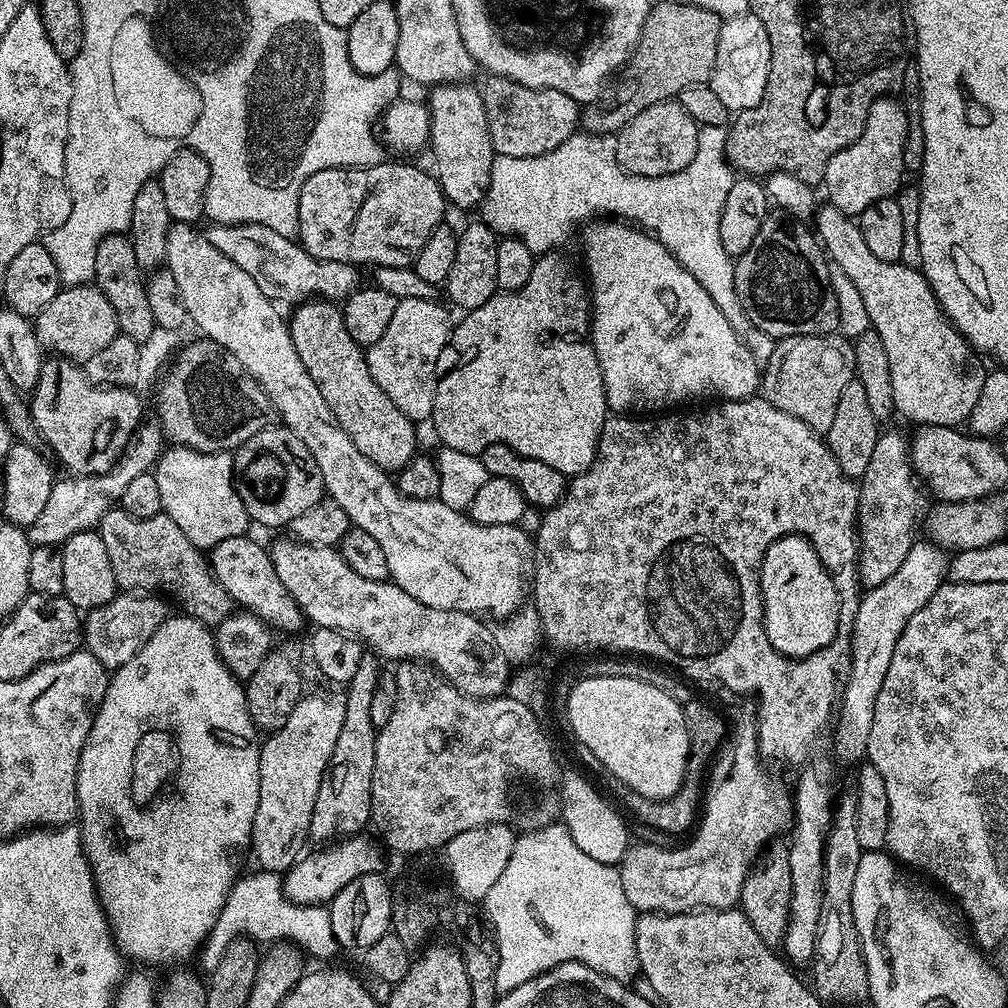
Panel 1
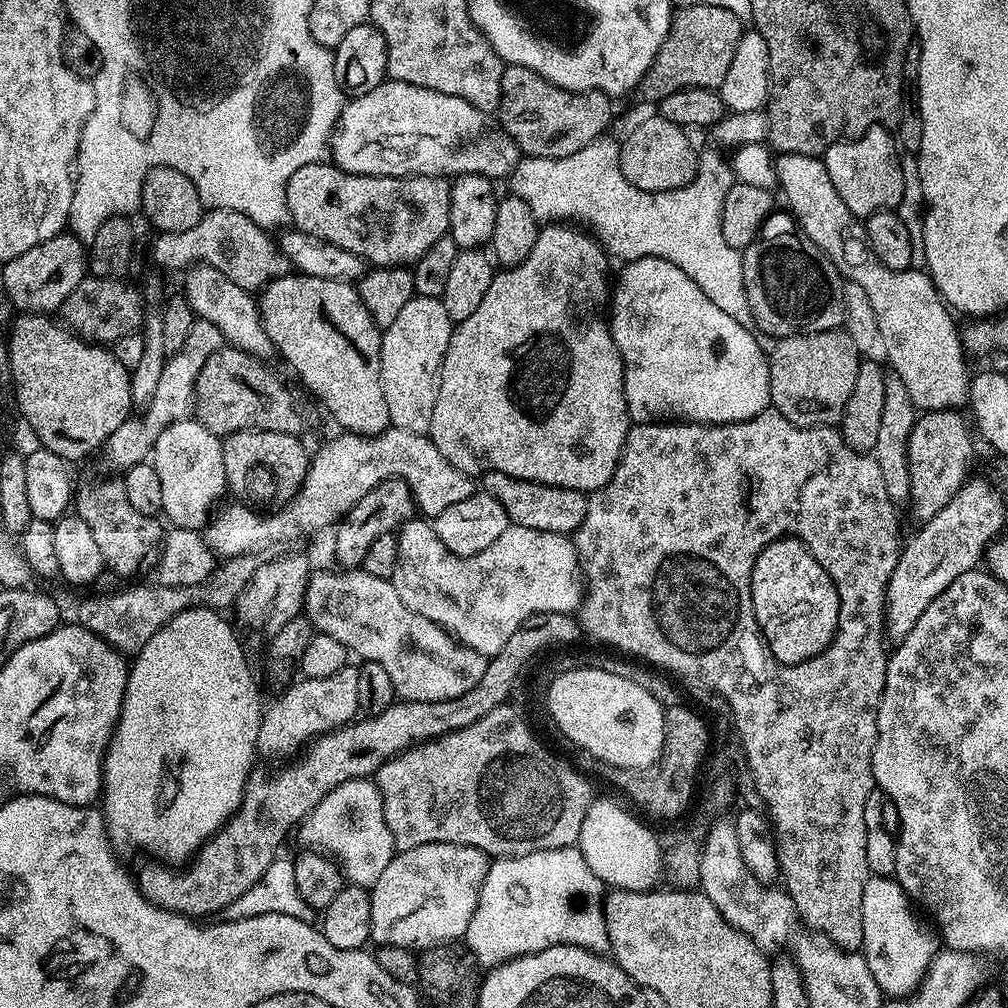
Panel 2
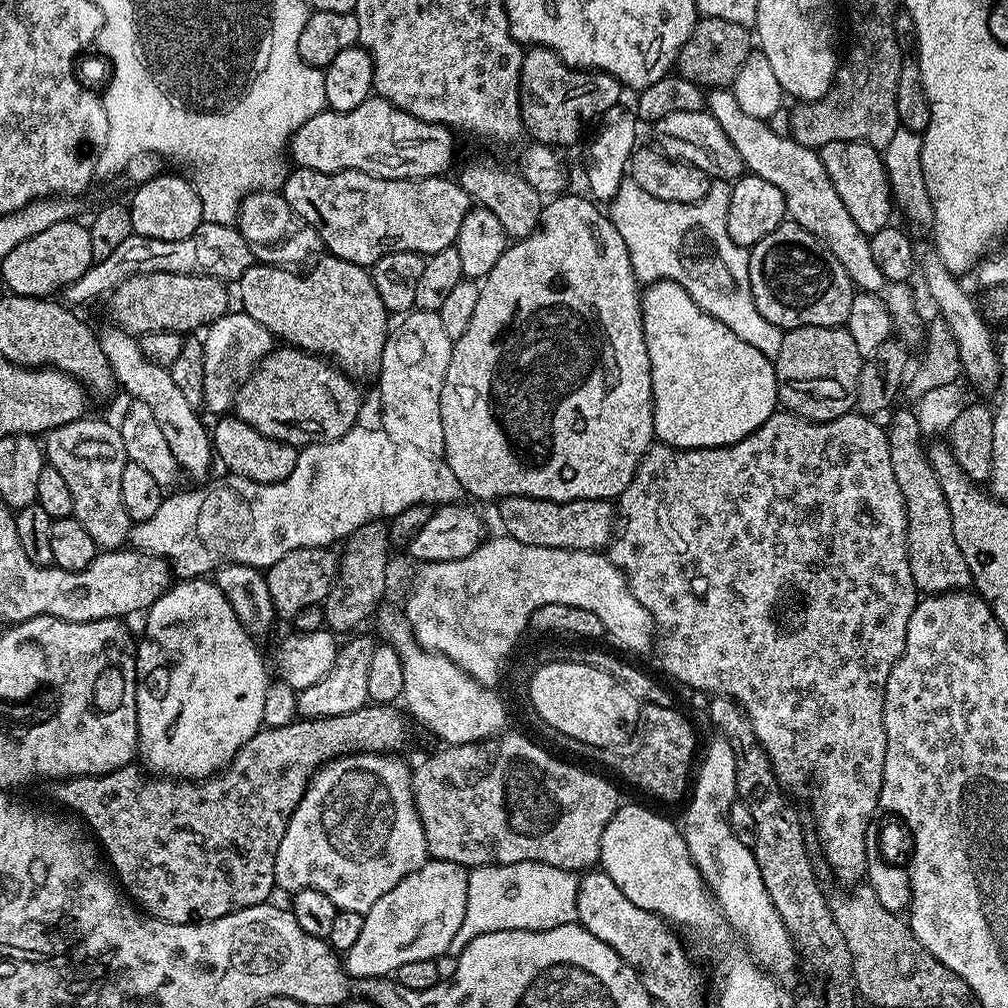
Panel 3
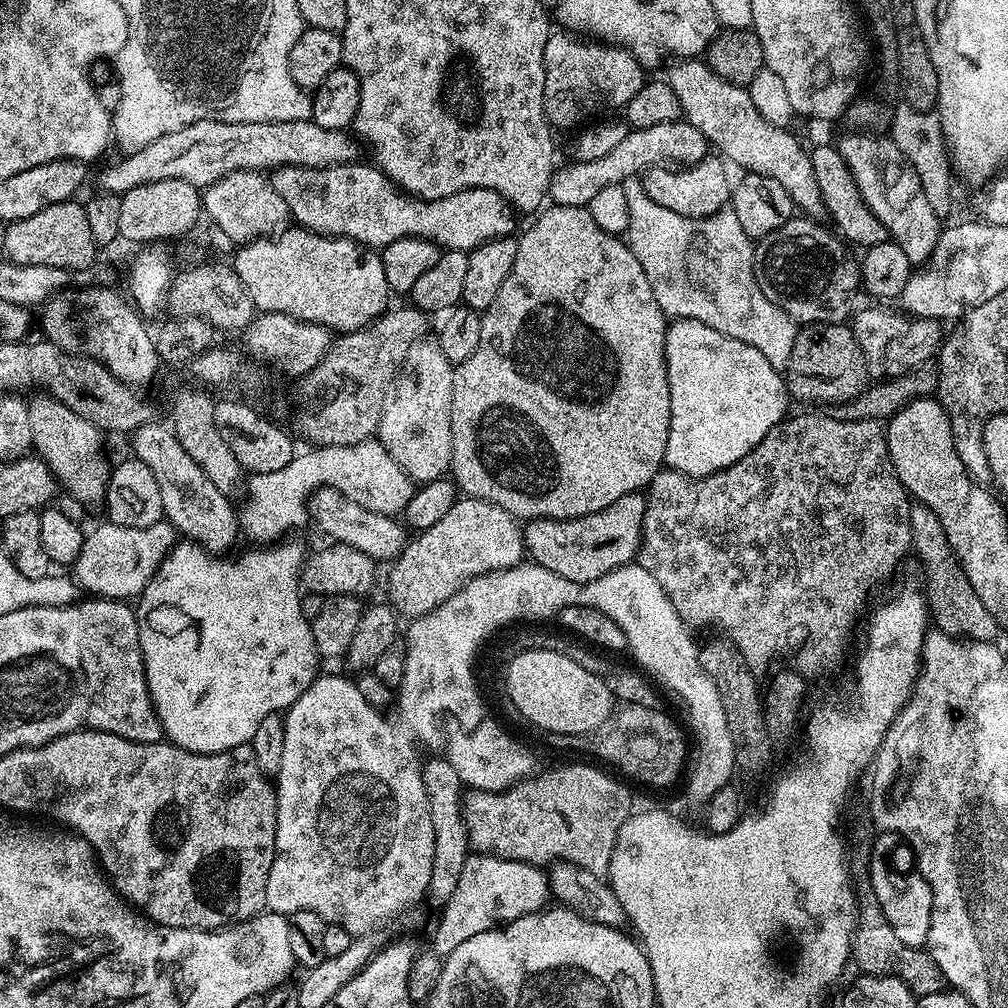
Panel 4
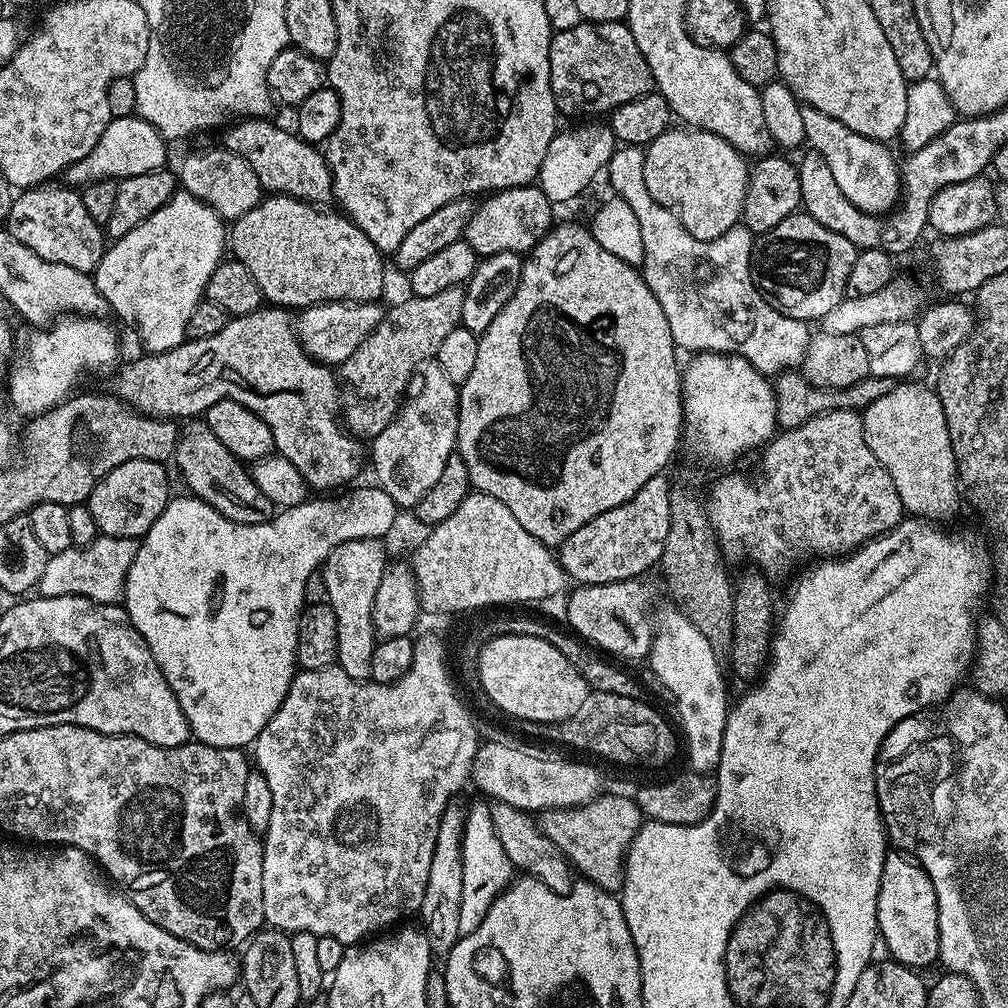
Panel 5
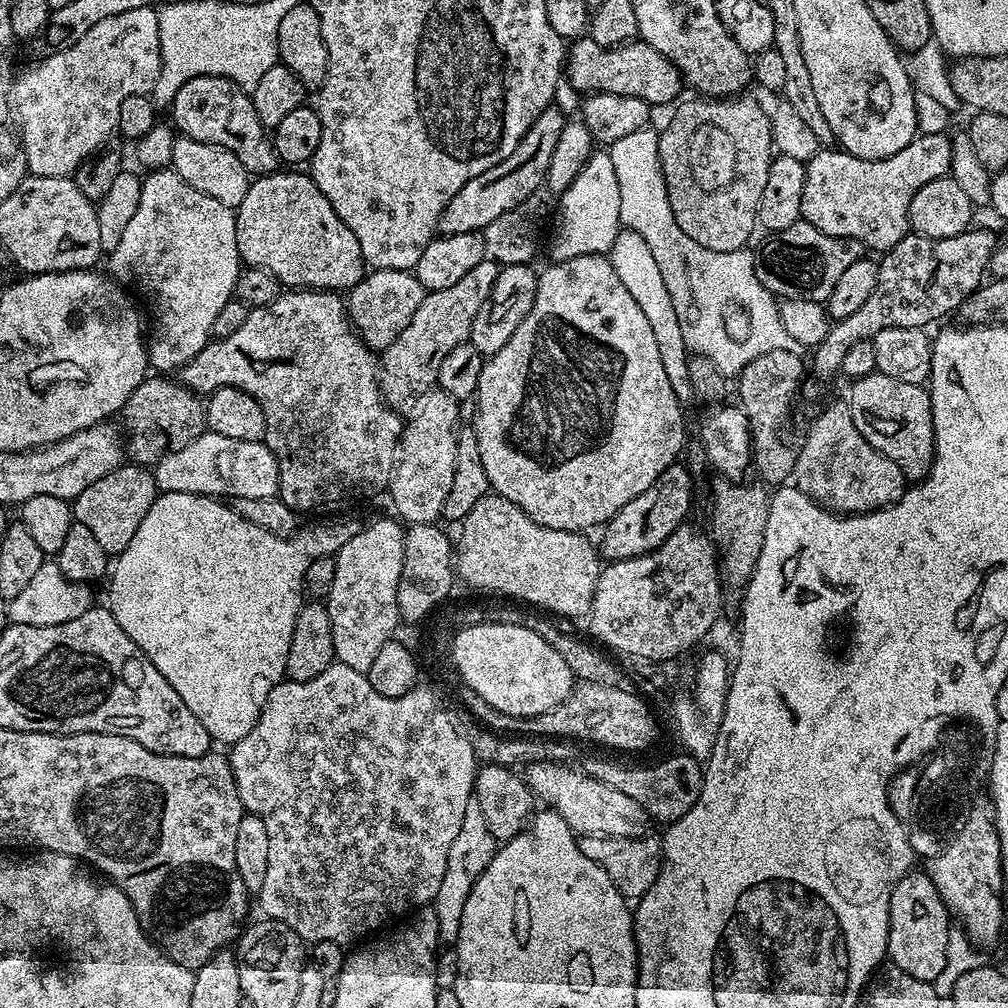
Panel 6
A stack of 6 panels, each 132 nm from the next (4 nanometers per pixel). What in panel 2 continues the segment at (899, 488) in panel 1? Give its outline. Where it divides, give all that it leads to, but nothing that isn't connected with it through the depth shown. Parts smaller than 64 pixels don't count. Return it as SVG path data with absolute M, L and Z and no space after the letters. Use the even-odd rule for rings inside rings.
M947 408L941 412L917 415L908 442L909 494L912 516L917 522L934 518L960 487L969 479L972 459L976 456L973 429L964 421L963 411Z

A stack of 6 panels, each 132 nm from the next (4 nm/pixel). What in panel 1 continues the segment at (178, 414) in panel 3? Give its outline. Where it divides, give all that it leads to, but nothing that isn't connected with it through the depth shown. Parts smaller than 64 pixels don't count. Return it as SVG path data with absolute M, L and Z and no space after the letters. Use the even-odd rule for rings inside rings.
M168 446L156 461L158 490L162 494L163 515L174 518L182 534L201 550L210 550L226 538L243 536L249 531L248 511L236 492L232 475L232 452L199 452Z

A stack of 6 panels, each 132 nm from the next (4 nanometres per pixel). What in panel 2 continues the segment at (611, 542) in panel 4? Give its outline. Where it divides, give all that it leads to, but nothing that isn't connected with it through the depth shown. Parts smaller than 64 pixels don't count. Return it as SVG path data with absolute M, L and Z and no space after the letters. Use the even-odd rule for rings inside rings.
M486 472L482 477L483 491L497 499L505 507L511 523L526 526L530 530L543 532L563 532L575 534L578 526L582 526L582 518L586 518L588 496L578 490L546 486L533 480L510 478L510 474Z

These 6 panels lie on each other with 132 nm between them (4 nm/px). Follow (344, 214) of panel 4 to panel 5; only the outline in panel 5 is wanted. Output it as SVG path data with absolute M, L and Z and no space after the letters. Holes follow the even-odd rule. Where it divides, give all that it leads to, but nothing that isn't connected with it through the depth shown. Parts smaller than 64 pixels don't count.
M240 118L233 128L224 132L223 147L238 154L258 174L258 182L265 193L293 196L317 206L327 205L333 199L332 175L328 159L317 145L307 144L295 131L279 128L268 118ZM538 186L502 188L499 192L485 195L481 200L484 201L475 205L463 234L463 239L476 251L477 257L503 252L527 254L554 226L554 205Z

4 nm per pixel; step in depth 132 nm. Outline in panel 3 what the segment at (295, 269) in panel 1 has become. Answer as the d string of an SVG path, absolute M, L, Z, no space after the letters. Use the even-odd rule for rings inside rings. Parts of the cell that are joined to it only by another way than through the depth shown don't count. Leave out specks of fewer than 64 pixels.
M203 223L190 238L178 238L178 242L162 242L158 238L142 238L132 235L116 247L106 258L93 262L80 278L62 289L63 303L69 306L88 304L91 300L107 297L126 278L151 272L166 274L190 274L191 276L213 276L225 282L239 281L240 275L252 267L254 261L246 238L242 238L239 227Z

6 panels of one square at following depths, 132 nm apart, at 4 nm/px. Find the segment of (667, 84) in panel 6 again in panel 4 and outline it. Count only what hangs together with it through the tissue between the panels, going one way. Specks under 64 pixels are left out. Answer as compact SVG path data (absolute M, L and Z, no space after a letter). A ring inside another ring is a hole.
M567 30L559 31L549 35L544 47L544 113L548 115L548 123L553 129L572 128L575 124L580 126L599 117L599 112L608 114L611 108L623 109L638 94L646 81L646 68L627 48L618 44L589 42Z

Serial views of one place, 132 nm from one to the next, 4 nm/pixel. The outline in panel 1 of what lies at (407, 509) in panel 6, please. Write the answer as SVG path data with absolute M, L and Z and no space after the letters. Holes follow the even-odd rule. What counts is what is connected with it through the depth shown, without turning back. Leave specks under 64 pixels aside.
M406 298L405 300L396 301L396 309L390 318L390 326L367 348L366 355L368 358L368 369L370 378L382 386L386 398L402 410L414 422L431 421L432 411L434 410L434 394L436 393L436 382L438 371L436 367L440 364L440 355L447 349L450 344L450 323L448 324L448 312L436 300L427 300L426 298Z

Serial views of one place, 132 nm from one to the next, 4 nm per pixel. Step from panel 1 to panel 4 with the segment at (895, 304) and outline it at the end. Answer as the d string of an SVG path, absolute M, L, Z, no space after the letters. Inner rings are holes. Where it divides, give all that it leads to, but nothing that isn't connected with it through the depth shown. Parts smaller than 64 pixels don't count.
M680 58L673 64L676 65L666 74L666 81L678 96L683 112L683 119L687 120L690 126L702 130L702 134L708 139L709 145L715 151L717 148L721 152L717 153L729 165L737 164L738 167L744 168L740 170L743 170L745 173L762 174L766 178L774 178L774 182L782 182L786 194L790 194L793 205L799 211L801 208L804 211L801 213L805 217L823 217L825 210L824 203L822 202L822 192L818 190L818 178L814 178L814 166L812 165L809 149L807 147L804 149L791 136L791 131L788 128L770 126L770 122L766 122L762 118L762 114L758 114L758 110L754 110L754 102L750 99L747 87L731 84L722 78L718 78L718 74L714 74L714 70L710 70L710 66L703 59Z

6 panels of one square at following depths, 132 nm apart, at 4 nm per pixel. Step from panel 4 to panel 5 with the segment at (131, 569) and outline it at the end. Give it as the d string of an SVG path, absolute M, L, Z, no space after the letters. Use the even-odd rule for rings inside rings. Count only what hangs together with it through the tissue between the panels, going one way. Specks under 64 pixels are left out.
M97 535L93 544L84 548L75 546L62 550L62 554L49 556L46 571L42 574L38 585L41 596L85 596L99 604L120 604L124 599L124 583L126 574L130 570L130 562L134 562L134 554L138 547L136 540L118 538L117 536Z

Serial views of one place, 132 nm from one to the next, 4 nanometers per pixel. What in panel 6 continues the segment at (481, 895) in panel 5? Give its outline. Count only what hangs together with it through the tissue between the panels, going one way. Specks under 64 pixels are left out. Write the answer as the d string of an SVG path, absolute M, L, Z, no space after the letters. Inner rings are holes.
M476 804L466 806L466 815L462 817L462 827L458 829L458 838L450 846L450 858L446 858L446 874L442 874L442 886L438 886L438 894L434 901L434 911L438 914L440 938L445 945L456 943L456 929L460 927L462 906L470 894L472 884L480 877L482 870L494 858L498 842L486 830L486 818L480 816Z

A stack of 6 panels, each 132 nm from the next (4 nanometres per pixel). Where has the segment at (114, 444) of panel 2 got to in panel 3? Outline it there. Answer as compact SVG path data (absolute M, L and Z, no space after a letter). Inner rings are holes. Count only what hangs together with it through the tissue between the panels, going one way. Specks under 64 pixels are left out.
M229 310L222 318L208 325L203 333L204 361L204 402L203 407L215 414L224 414L233 407L236 390L247 376L258 366L258 362L267 358L274 347L274 337L262 322L250 318L243 310Z

